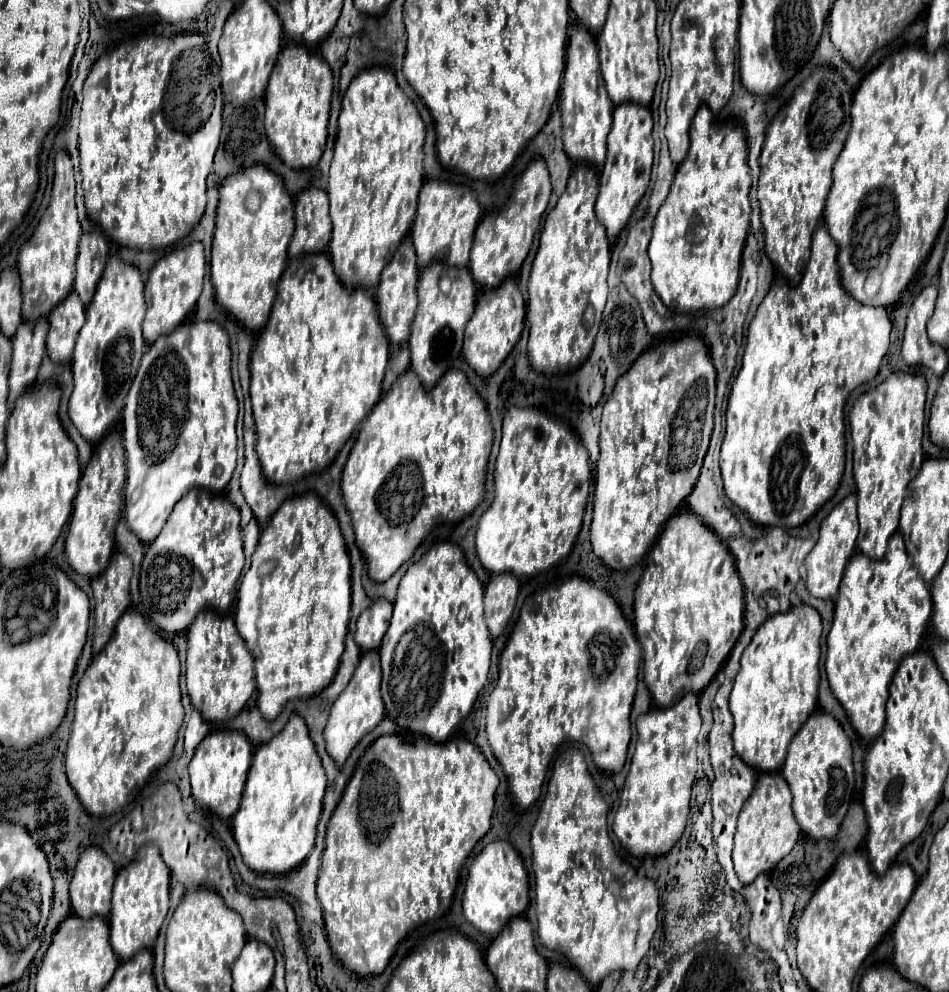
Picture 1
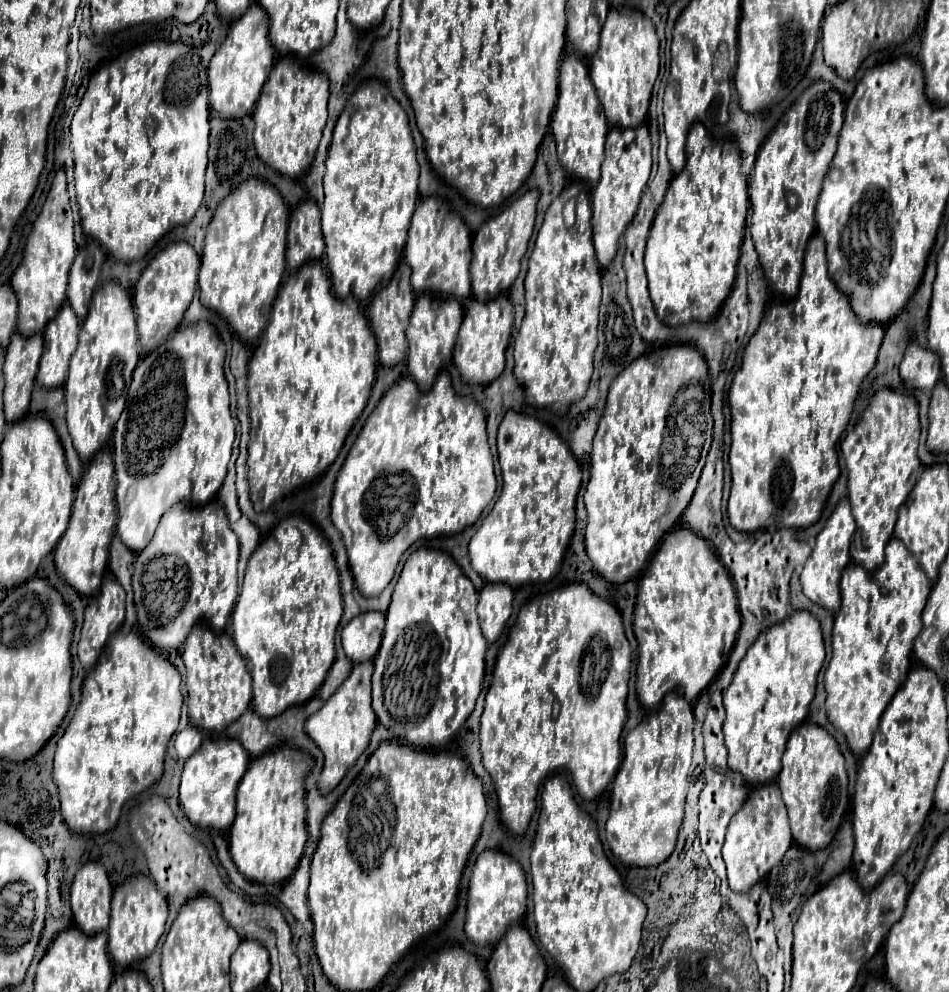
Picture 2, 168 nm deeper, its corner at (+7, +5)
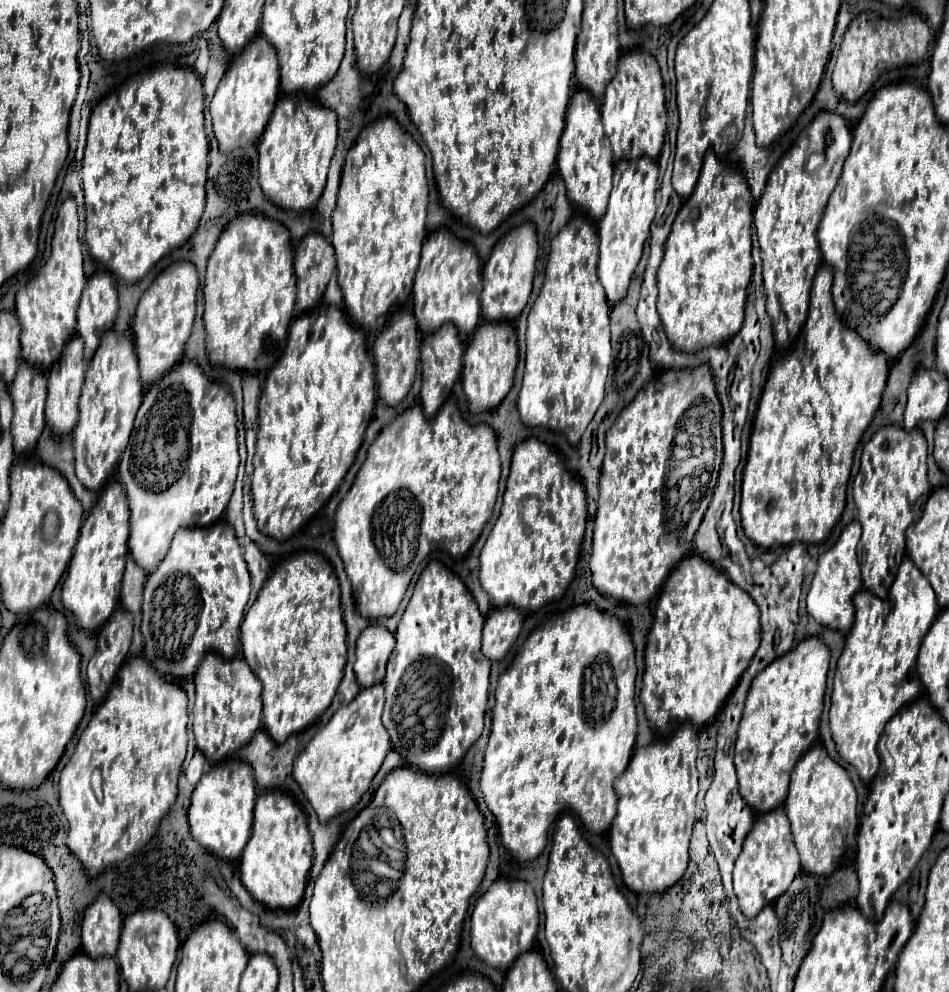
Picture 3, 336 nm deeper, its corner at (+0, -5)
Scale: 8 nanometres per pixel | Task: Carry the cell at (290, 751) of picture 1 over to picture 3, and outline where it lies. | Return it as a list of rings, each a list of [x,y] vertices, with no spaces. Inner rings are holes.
[[[269,790],[269,794],[261,792],[255,802],[255,818],[253,818],[251,838],[241,854],[241,882],[251,892],[251,896],[265,904],[267,908],[293,908],[301,902],[307,874],[311,868],[313,846],[311,834],[307,828],[305,812],[289,798],[289,794],[277,794],[277,790]]]

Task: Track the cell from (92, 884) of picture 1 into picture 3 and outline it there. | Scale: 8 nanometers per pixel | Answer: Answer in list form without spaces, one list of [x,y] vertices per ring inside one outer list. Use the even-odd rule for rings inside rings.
[[[99,894],[85,910],[83,914],[83,952],[89,958],[99,958],[103,954],[107,956],[115,956],[117,952],[117,944],[119,944],[119,934],[121,934],[121,926],[123,926],[123,918],[121,912],[117,910],[117,906],[111,902],[111,898],[107,894]]]

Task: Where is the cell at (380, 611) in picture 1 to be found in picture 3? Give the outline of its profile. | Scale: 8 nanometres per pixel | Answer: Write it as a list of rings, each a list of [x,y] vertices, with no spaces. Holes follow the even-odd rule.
[[[369,624],[361,632],[361,638],[357,638],[355,676],[363,688],[383,680],[385,666],[393,648],[395,648],[395,638],[385,626]]]

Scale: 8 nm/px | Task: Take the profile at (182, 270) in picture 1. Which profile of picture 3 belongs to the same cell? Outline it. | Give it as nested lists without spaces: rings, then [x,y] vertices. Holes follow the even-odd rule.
[[[173,262],[153,280],[153,284],[141,296],[133,324],[133,340],[139,358],[141,382],[145,386],[157,382],[167,370],[171,370],[183,358],[185,342],[189,340],[193,328],[197,290],[199,290],[197,268],[191,262]]]

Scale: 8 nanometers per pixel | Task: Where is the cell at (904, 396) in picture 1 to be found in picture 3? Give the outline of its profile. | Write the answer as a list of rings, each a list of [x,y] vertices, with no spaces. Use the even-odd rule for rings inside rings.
[[[877,430],[863,446],[859,474],[853,480],[853,498],[863,526],[859,540],[859,562],[863,588],[879,598],[889,594],[889,586],[905,556],[905,530],[919,518],[931,484],[927,482],[927,442],[921,430]]]

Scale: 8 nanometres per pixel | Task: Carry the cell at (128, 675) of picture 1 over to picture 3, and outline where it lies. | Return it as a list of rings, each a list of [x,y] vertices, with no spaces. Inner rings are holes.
[[[133,656],[125,660],[125,666],[117,672],[105,702],[101,702],[83,730],[75,752],[69,764],[61,772],[61,788],[59,802],[63,814],[69,822],[67,846],[69,850],[83,862],[91,876],[97,876],[107,866],[123,862],[137,848],[145,846],[147,840],[155,834],[161,818],[169,812],[171,804],[177,796],[177,778],[181,772],[181,764],[187,752],[187,694],[173,682],[167,682],[149,666],[143,656]],[[99,768],[103,774],[103,800],[99,802],[93,796],[93,788],[89,784],[91,770]]]

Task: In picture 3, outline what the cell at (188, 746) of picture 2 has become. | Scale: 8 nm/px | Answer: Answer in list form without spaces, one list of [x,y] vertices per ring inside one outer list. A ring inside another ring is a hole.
[[[197,750],[197,752],[195,752],[195,756],[191,758],[189,766],[187,766],[187,772],[185,772],[185,776],[187,776],[189,784],[197,784],[197,782],[199,782],[199,778],[201,778],[209,768],[211,768],[209,760],[205,758],[205,754],[201,754],[201,750]]]

